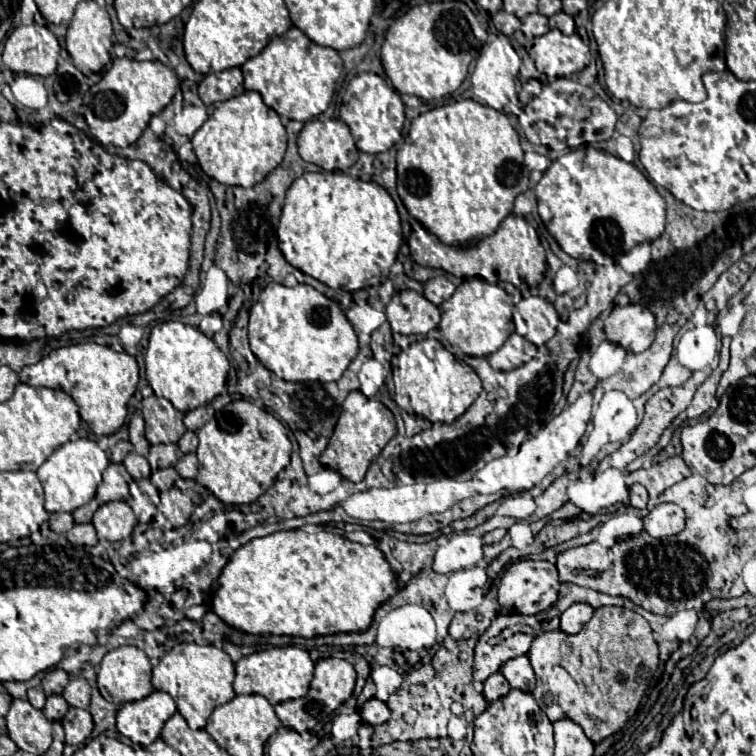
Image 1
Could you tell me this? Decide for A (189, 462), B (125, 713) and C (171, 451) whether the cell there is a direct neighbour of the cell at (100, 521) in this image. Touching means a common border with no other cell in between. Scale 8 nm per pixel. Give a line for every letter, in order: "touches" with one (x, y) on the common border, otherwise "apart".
A: apart
B: apart
C: apart

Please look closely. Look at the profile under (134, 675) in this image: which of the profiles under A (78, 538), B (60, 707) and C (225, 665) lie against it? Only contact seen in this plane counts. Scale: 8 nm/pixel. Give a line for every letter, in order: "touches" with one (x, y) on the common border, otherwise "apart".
A: apart
B: apart
C: touches (151, 676)

